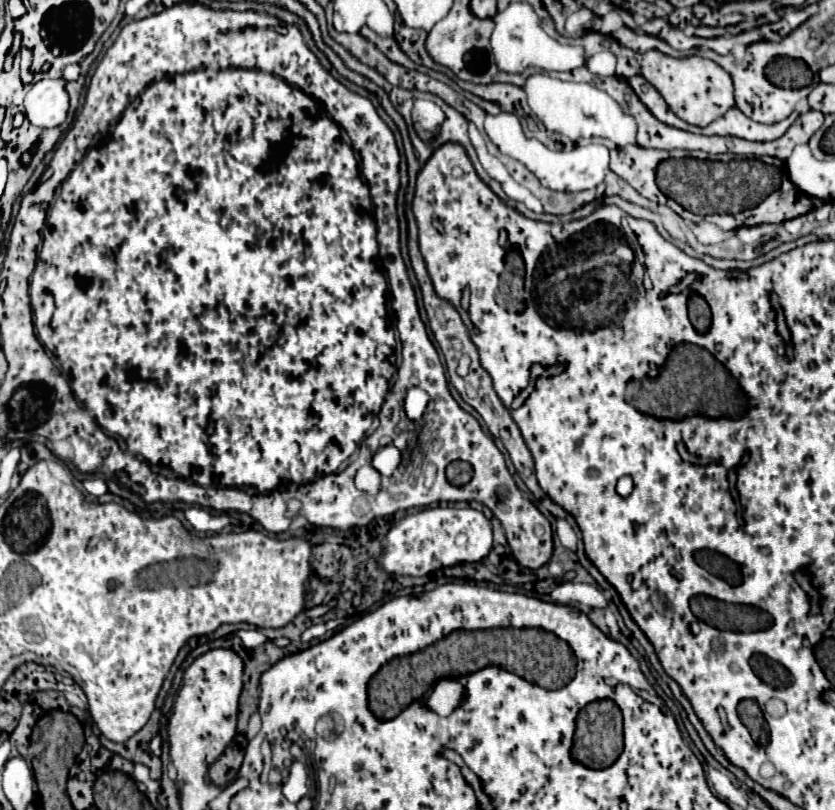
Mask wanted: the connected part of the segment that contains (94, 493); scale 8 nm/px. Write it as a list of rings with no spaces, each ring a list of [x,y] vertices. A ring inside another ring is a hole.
[[[90,479],[90,481],[84,481],[84,491],[92,497],[92,499],[98,499],[106,493],[106,483],[102,479]]]

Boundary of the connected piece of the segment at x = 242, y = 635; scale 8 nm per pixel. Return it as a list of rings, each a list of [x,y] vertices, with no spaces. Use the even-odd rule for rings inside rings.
[[[259,628],[239,630],[234,634],[242,640],[242,644],[245,648],[254,649],[266,641],[264,634],[262,633],[261,629],[259,631]]]

